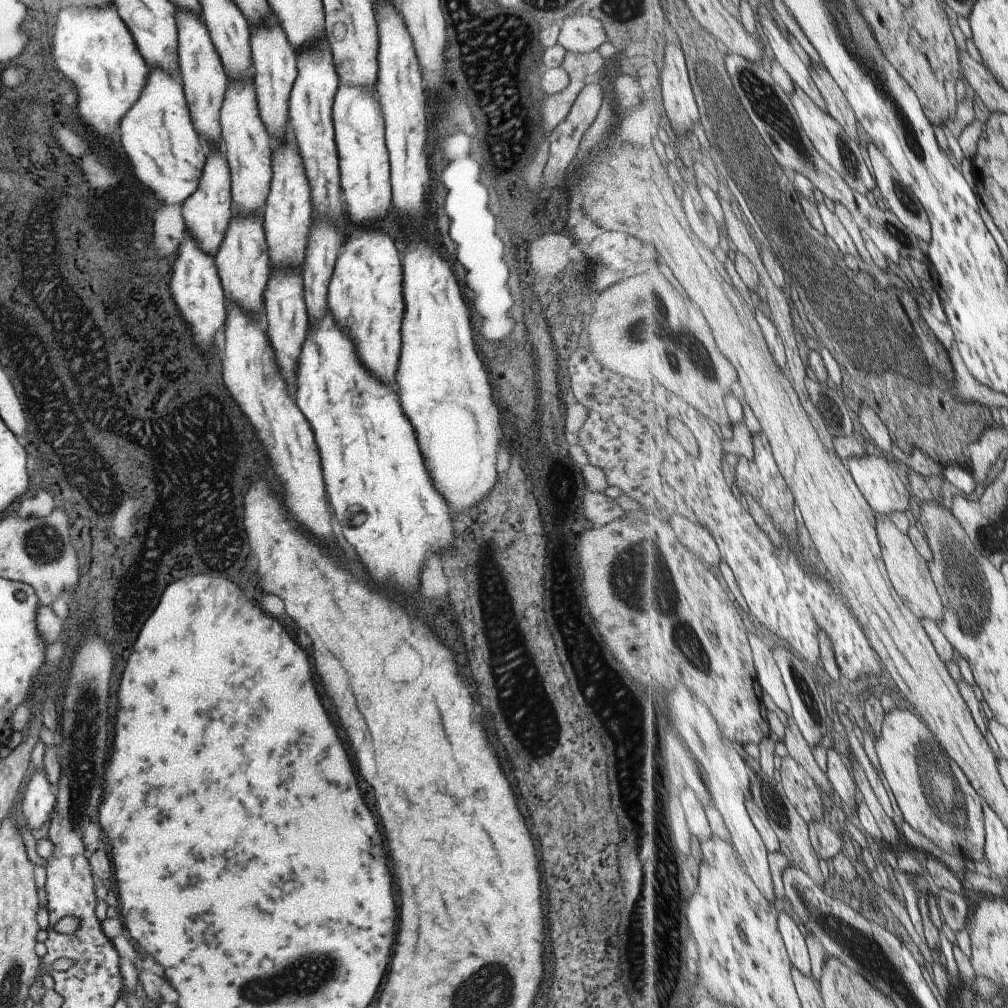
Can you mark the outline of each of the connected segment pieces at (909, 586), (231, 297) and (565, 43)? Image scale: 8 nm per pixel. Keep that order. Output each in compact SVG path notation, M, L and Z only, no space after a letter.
M876 513L875 524L877 524L877 538L879 538L883 562L887 566L889 578L891 578L897 594L901 596L905 606L917 618L920 620L930 619L940 623L944 617L944 604L941 602L941 596L937 592L935 582L933 582L933 576L929 572L927 560L921 557L921 554L915 548L915 544L911 542L911 538L895 524L894 520L891 520L889 515Z
M232 214L222 243L219 245L219 252L213 258L217 276L221 282L221 288L225 294L227 302L236 303L236 305L251 314L263 312L263 290L270 277L270 264L268 263L268 248L264 241L264 232L259 226L257 215L247 216Z
M579 11L567 15L558 25L556 43L569 52L593 52L607 40L597 18Z

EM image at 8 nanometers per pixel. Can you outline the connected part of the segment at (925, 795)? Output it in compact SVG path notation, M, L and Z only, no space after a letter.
M892 688L888 691L895 708L886 714L881 734L875 738L875 750L903 818L945 854L987 863L984 798L971 784L962 766L949 759L949 754L941 751L925 733L926 724L910 701Z

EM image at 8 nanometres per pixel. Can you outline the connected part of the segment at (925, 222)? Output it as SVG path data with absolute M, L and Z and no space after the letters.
M869 144L869 152L873 160L873 172L883 192L881 198L885 196L891 211L897 214L909 230L913 230L925 242L931 242L932 224L922 202L904 183L889 158L875 144Z

